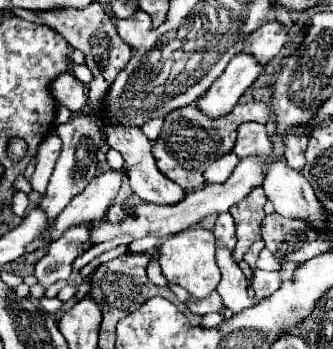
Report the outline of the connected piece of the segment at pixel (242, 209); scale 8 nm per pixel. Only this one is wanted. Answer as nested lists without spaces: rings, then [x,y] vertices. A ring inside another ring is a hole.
[[[257,186],[251,190],[249,196],[245,196],[241,202],[231,206],[231,216],[237,226],[237,246],[233,250],[235,262],[241,262],[247,250],[261,240],[261,220],[265,216],[263,204],[267,202],[267,196],[263,194],[263,188]]]

